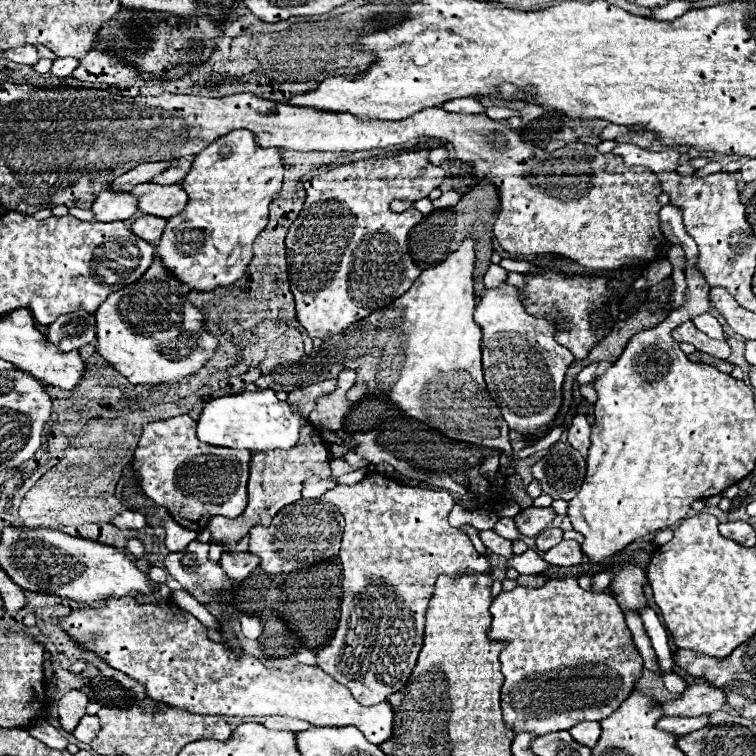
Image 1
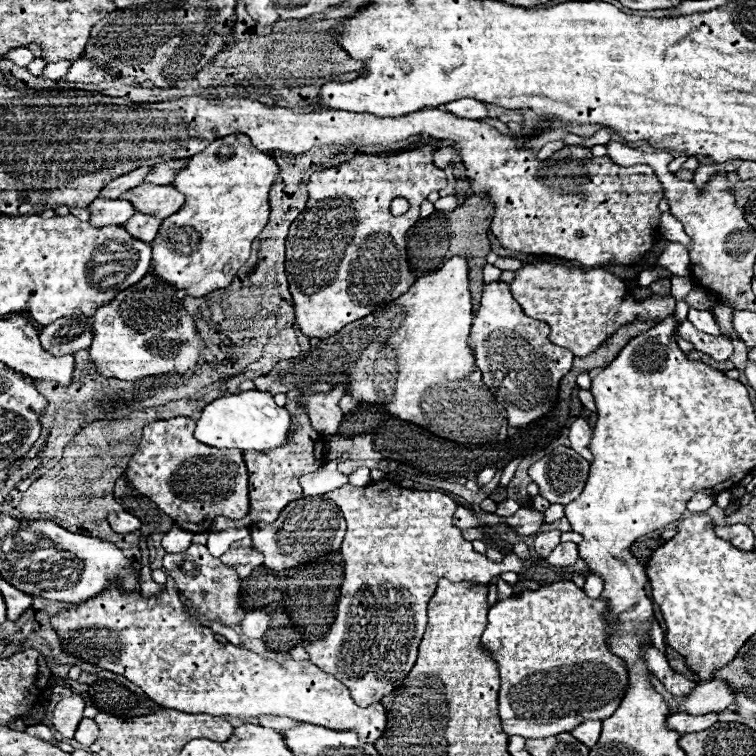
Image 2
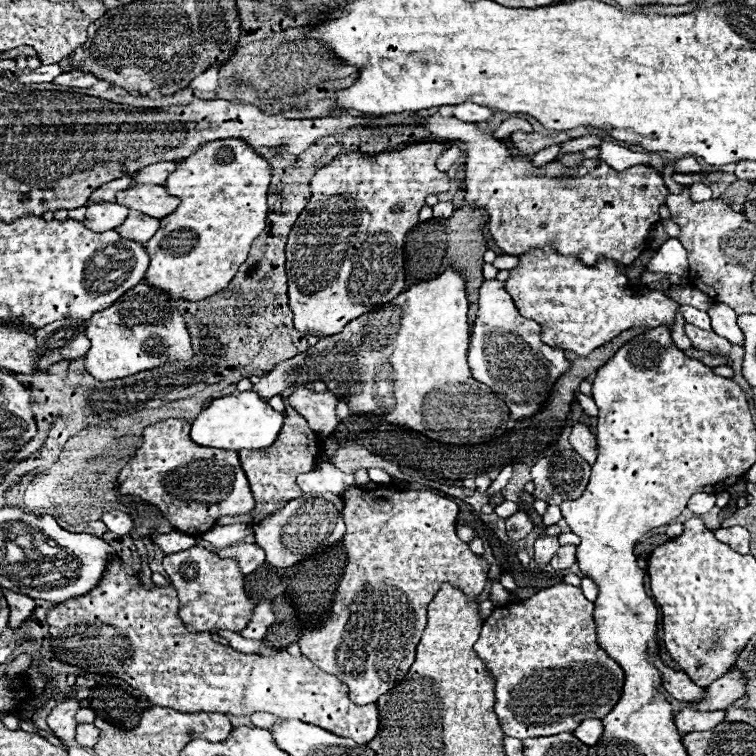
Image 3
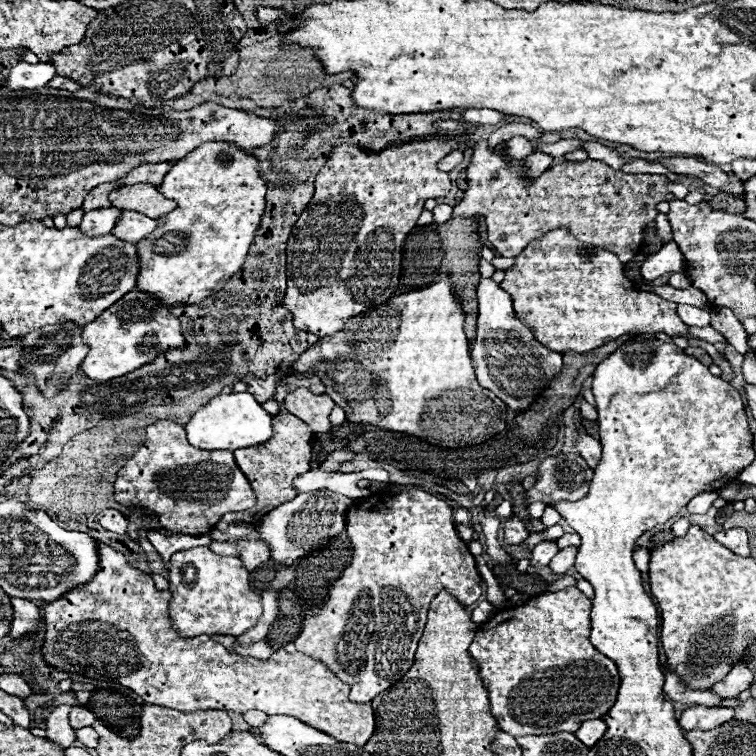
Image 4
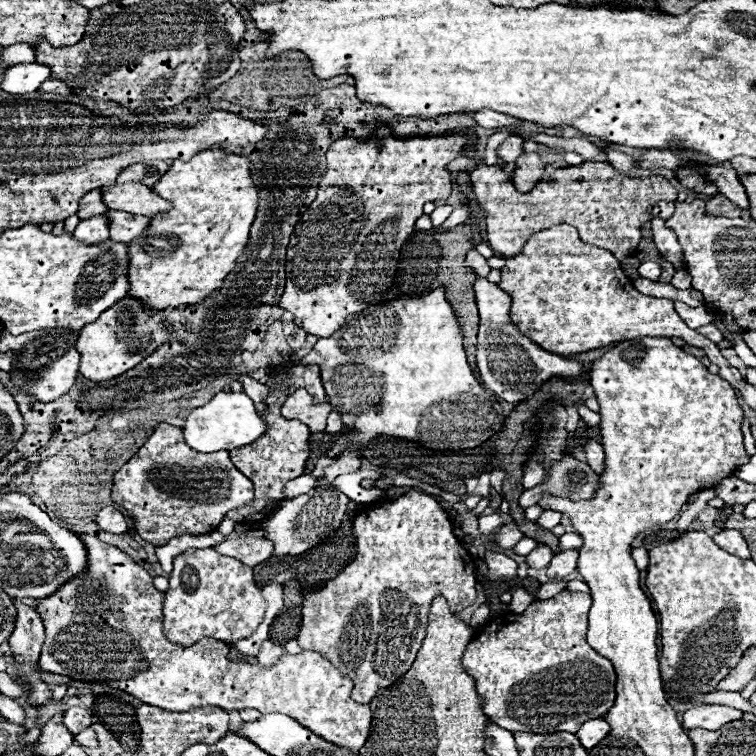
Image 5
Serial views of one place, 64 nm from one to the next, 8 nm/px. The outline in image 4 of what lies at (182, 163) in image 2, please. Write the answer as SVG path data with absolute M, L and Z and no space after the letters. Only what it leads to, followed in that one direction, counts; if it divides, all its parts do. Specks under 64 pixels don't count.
M158 162L158 164L142 164L138 168L134 168L126 178L122 178L122 182L130 184L130 182L150 182L154 186L162 184L162 178L170 172L172 164L170 162Z

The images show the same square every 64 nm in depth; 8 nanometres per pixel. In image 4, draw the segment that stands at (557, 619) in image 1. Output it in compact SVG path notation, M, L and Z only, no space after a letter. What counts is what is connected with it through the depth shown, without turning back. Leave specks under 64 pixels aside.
M570 586L570 588L564 588L564 590L558 590L558 592L546 592L546 594L540 594L536 598L532 598L530 602L526 602L524 606L516 606L516 608L510 608L510 610L502 610L498 614L494 614L488 622L484 622L478 630L478 636L474 638L474 642L470 644L470 656L474 656L474 660L478 662L480 666L480 676L490 692L490 708L492 708L492 714L494 718L498 720L500 728L512 736L542 736L542 734L556 734L560 730L568 730L568 732L576 732L578 726L584 722L584 720L590 720L590 718L602 718L616 702L616 696L618 696L618 690L620 690L620 672L616 668L616 664L606 658L604 654L600 654L598 650L594 650L594 646L590 644L590 608L592 608L592 600L586 598L576 586Z

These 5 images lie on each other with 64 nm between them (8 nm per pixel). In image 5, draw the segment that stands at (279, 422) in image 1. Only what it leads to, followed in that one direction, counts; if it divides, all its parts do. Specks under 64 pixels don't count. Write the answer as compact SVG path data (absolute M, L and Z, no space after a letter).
M218 392L208 404L190 412L184 424L186 444L198 452L218 452L234 450L256 442L266 432L266 422L256 412L254 402L244 392Z

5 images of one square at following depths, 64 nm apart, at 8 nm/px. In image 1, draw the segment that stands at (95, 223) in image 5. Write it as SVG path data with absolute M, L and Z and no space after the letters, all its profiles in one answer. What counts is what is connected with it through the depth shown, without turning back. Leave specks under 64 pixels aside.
M104 190L98 194L92 212L98 222L114 222L128 220L138 210L138 196L130 192L110 192Z

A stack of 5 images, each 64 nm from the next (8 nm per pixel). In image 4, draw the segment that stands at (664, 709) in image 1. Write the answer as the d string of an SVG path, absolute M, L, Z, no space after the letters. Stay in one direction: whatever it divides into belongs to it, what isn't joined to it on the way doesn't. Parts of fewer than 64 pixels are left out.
M738 662L724 680L716 682L716 684L710 688L710 692L718 694L720 698L734 698L734 696L738 696L740 692L748 690L750 684L752 684L752 672L746 668L746 664L740 664L740 662Z

